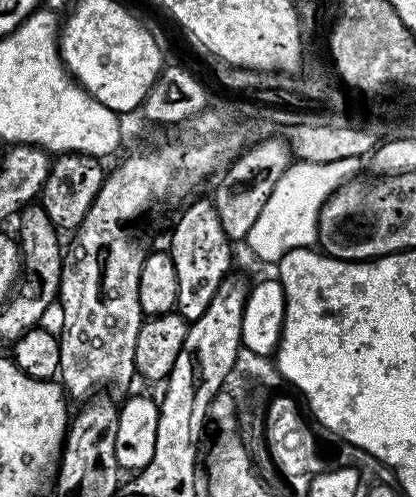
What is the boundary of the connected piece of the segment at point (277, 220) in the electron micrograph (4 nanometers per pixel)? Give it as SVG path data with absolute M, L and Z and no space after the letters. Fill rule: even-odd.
M353 161L291 163L271 191L261 214L253 217L246 240L251 250L262 260L277 263L292 249L311 247L317 241L318 216L325 201L344 181L349 179Z

